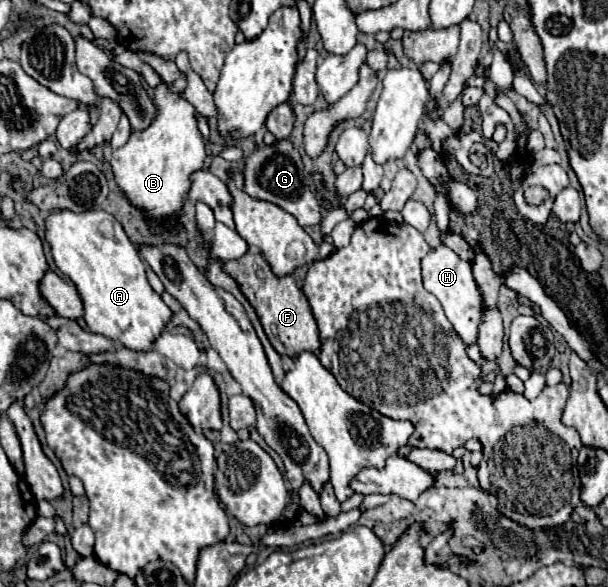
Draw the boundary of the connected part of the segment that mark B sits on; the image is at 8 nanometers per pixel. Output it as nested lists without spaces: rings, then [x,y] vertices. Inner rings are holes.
[[[137,51],[137,57],[151,65],[155,73],[161,77],[161,83],[153,87],[153,103],[157,105],[157,117],[153,117],[151,125],[143,129],[141,133],[133,131],[129,141],[113,151],[113,173],[115,181],[119,183],[121,191],[127,195],[127,199],[143,209],[147,217],[165,221],[171,215],[177,215],[183,205],[183,197],[189,191],[189,173],[203,167],[207,153],[203,135],[197,127],[195,107],[185,101],[183,93],[173,93],[171,85],[179,77],[179,69],[175,61],[157,57],[155,53]]]

